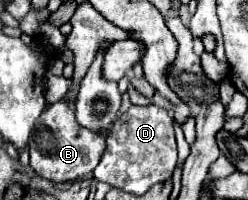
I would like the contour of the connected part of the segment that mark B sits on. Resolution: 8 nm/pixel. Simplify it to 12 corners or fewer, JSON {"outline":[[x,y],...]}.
{"outline":[[64,100],[36,120],[30,166],[70,182],[100,162],[104,136],[78,126]]}

